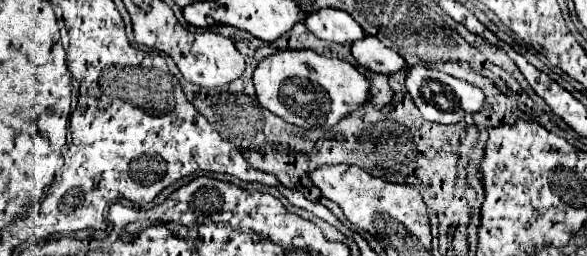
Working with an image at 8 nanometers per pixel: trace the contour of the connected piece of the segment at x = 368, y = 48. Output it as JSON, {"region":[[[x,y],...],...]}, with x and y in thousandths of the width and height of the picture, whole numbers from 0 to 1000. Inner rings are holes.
{"region":[[[620,145],[620,160],[606,160],[606,176],[600,176],[600,215],[617,262],[637,285],[675,285],[695,262],[671,191],[654,184],[637,145]]]}

